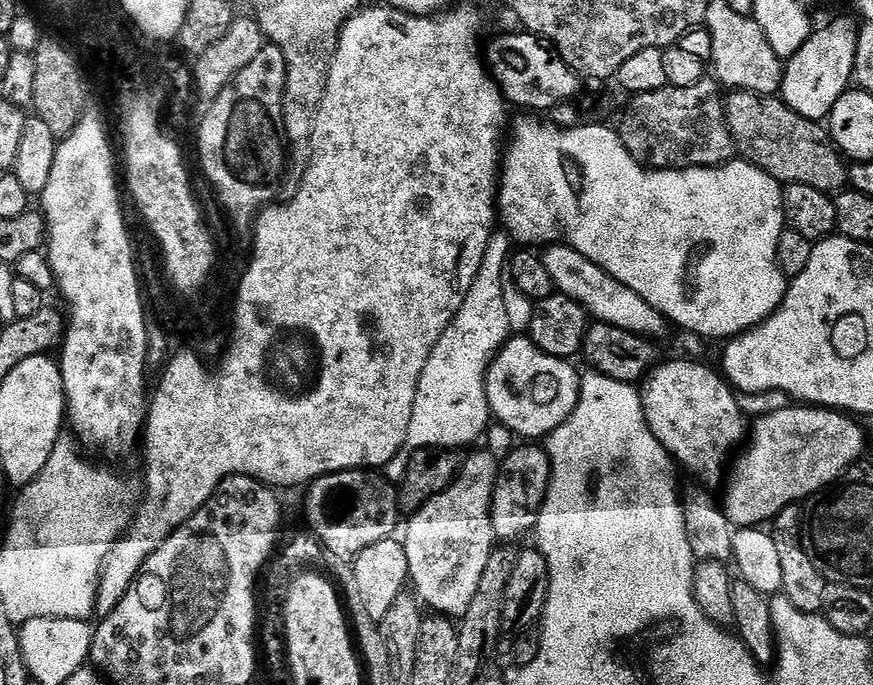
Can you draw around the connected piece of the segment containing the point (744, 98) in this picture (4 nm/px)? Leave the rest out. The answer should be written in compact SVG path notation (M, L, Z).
M732 90L724 101L724 113L739 155L768 172L774 179L785 185L814 186L814 190L829 194L841 191L849 183L849 165L826 139L825 129L817 121L797 116L783 99L775 95L759 96L756 92Z

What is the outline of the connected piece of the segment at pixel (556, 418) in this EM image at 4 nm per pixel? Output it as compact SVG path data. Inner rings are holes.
M520 334L517 340L509 339L504 347L496 353L495 358L492 359L492 365L488 368L486 394L491 415L499 423L506 425L517 437L547 437L548 433L568 421L568 416L580 400L582 376L579 371L576 373L570 365L568 360L559 360L557 356L551 356L538 350L538 346L534 346L534 342L528 339L527 335Z

